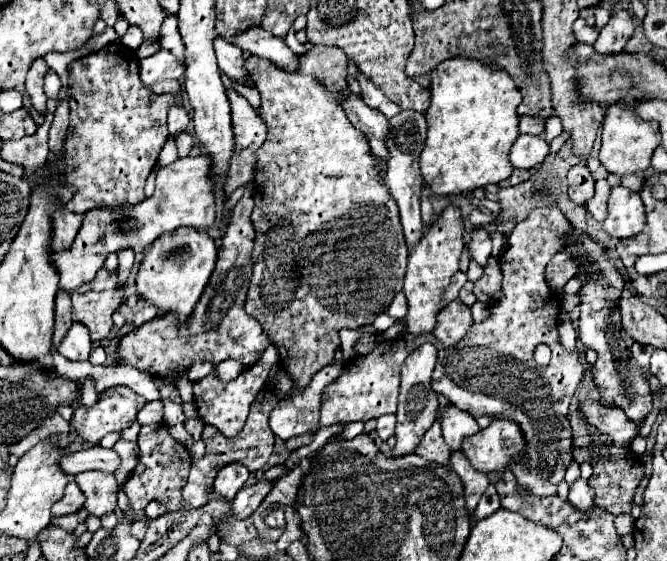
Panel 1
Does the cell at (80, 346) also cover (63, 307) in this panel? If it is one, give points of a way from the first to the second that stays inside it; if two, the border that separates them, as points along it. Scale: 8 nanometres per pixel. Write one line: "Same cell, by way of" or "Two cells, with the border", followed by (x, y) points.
Two cells, with the border (56, 348), (60, 345), (60, 342), (62, 342), (64, 336), (66, 336), (68, 330), (70, 330), (73, 323)

